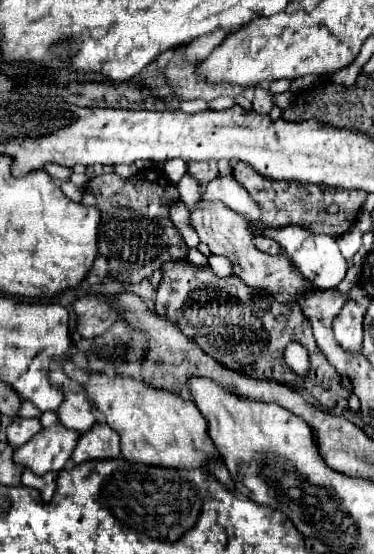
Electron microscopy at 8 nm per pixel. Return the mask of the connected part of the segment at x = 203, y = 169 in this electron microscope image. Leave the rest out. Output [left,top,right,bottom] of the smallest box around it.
[188,162,218,186]

